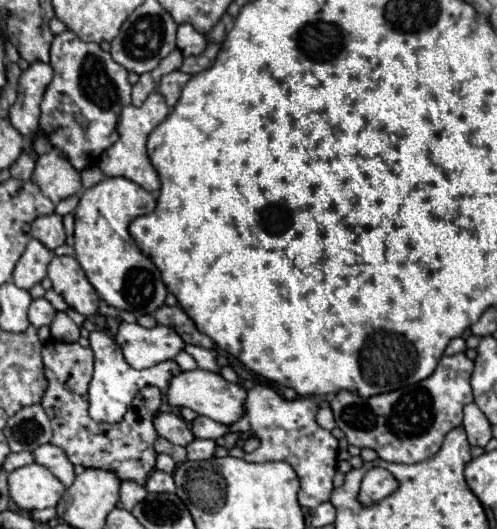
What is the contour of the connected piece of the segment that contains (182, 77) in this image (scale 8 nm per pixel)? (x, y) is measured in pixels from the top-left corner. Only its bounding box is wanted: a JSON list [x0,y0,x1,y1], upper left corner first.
[158,70,190,108]

